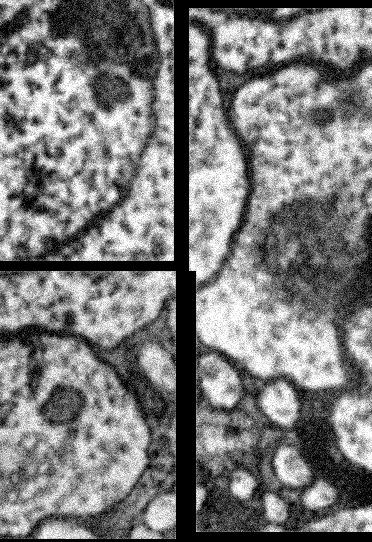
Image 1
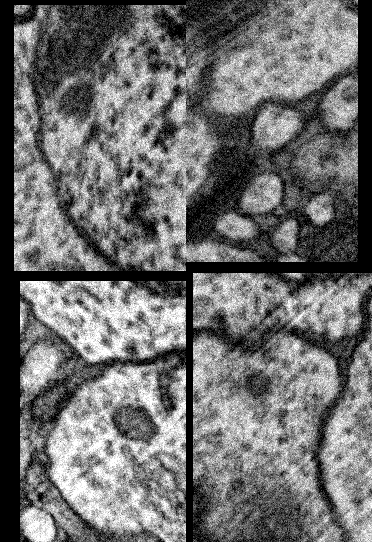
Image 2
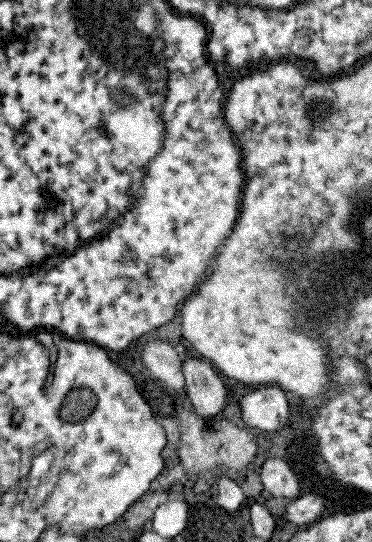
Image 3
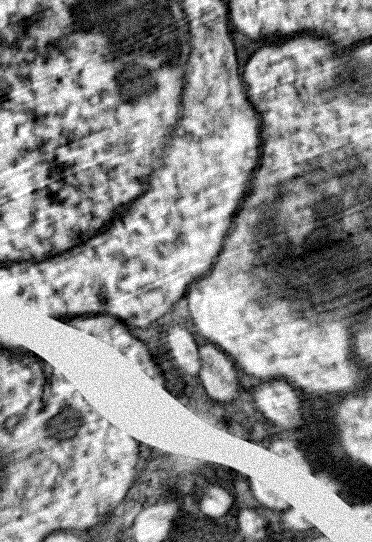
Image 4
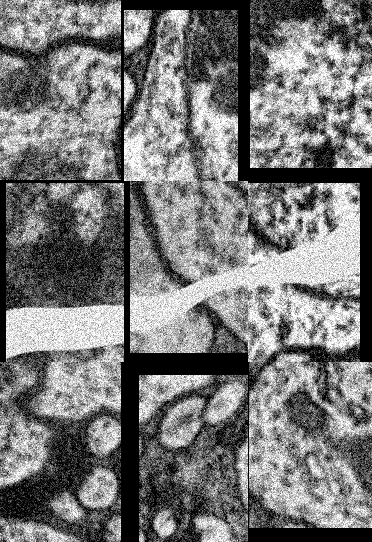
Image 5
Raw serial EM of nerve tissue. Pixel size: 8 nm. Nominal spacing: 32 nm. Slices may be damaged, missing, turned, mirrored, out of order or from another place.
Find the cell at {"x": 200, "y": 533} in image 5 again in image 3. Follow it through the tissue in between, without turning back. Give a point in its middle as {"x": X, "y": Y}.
{"x": 170, "y": 519}

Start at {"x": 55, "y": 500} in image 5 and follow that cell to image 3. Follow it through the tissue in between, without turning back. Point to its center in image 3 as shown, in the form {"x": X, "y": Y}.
{"x": 306, "y": 509}

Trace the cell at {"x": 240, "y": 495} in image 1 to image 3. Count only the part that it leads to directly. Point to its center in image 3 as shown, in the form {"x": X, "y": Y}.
{"x": 230, "y": 497}

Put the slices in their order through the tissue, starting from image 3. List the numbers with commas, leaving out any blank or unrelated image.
3, 2, 1, 4, 5

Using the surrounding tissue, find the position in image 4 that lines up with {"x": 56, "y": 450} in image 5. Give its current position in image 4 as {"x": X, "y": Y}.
{"x": 334, "y": 429}

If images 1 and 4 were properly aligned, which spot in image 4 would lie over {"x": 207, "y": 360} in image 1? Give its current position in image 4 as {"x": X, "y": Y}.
{"x": 205, "y": 350}

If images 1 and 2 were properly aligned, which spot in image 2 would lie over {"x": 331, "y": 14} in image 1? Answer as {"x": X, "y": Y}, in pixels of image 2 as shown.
{"x": 245, "y": 278}

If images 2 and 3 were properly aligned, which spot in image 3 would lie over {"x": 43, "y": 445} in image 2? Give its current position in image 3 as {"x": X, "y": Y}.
{"x": 165, "y": 439}

